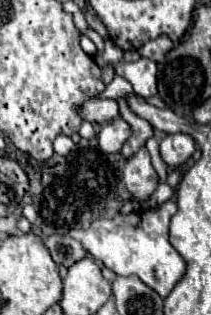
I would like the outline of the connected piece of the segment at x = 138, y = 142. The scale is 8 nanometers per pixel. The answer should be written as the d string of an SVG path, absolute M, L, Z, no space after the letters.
M118 99L118 105L120 105L120 117L126 119L130 123L130 127L132 127L132 135L130 135L130 139L126 141L126 145L120 151L120 155L124 159L130 159L154 135L154 129L152 129L152 125L146 119L140 119L138 115L134 115L130 111L130 107L126 105L126 101Z

